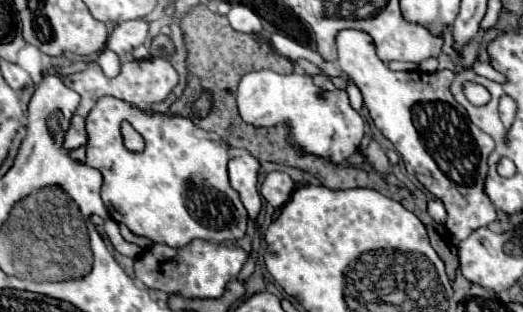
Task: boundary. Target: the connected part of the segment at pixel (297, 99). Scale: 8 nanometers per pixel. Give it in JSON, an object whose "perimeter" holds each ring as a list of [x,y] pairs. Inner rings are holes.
{"perimeter":[[[257,70],[243,76],[237,92],[239,116],[253,126],[289,124],[295,142],[309,154],[325,156],[335,164],[345,162],[359,150],[363,138],[363,118],[349,104],[345,90],[321,90],[313,84],[311,76],[277,74],[273,70]]]}

